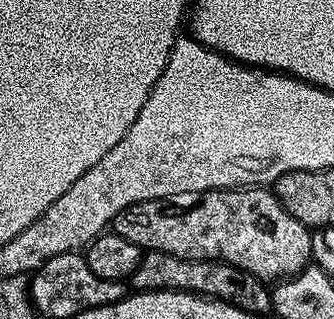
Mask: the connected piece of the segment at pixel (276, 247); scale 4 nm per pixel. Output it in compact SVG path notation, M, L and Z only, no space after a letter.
M245 188L212 190L197 199L195 206L191 205L186 211L186 218L166 218L166 222L158 222L158 218L150 218L154 214L152 202L141 203L129 211L125 219L124 235L150 252L171 254L177 258L200 260L201 262L227 262L239 270L252 272L263 280L289 280L301 274L311 265L310 234L311 231L300 220L296 220L282 207L277 194L266 188Z

